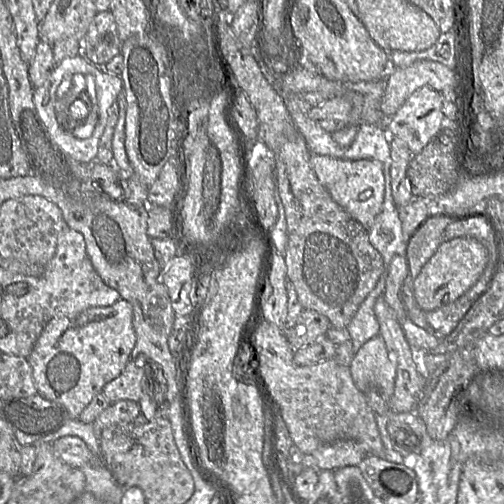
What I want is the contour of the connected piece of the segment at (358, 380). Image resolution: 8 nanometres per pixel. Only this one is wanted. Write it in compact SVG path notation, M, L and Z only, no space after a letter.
M379 335L366 342L353 356L349 365L352 379L362 392L377 391L391 400L396 378L394 361Z

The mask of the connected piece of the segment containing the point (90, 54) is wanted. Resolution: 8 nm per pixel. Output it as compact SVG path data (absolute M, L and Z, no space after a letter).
M98 12L82 38L80 55L94 65L104 65L120 54L122 43L112 12Z

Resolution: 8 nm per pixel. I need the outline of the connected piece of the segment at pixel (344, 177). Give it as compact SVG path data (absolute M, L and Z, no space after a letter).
M312 155L310 162L317 179L332 199L369 230L381 212L384 201L385 181L382 163L376 159L348 160L325 155Z

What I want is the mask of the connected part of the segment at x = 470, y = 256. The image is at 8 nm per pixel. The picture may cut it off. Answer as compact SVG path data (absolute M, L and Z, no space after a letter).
M459 237L444 241L414 281L413 292L419 307L432 311L452 303L479 280L487 263L488 251L478 240Z

